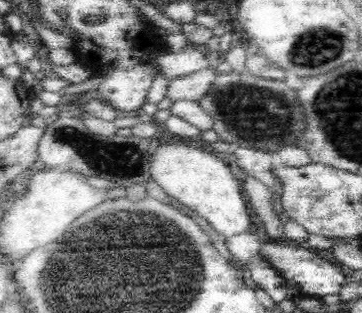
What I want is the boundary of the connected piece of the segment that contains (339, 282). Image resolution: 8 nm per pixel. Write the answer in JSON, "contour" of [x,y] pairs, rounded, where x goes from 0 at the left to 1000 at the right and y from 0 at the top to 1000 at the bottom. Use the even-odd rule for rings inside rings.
{"contour":[[[738,776],[718,789],[713,808],[740,843],[760,859],[771,882],[782,885],[793,904],[815,911],[831,923],[837,942],[854,949],[898,949],[898,942],[931,942],[953,904],[953,879],[936,853],[920,840],[898,834],[887,815],[831,789],[831,783],[776,783],[776,776]]]}

